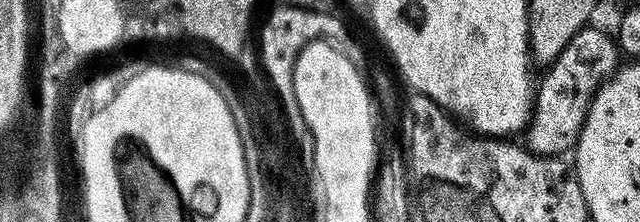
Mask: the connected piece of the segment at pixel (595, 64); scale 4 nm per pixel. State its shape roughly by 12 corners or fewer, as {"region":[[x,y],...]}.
{"region":[[581,28],[537,85],[524,144],[561,157],[619,67],[615,37]]}

